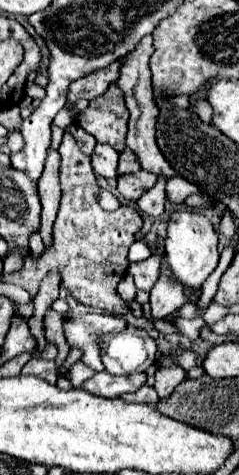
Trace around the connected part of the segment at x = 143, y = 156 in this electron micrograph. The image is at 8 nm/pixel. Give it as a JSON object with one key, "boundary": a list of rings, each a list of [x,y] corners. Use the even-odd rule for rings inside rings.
{"boundary":[[[144,35],[144,39],[140,39],[140,43],[136,45],[134,51],[130,51],[122,63],[120,69],[120,77],[118,77],[118,85],[124,91],[124,99],[126,105],[130,109],[130,123],[128,123],[128,139],[126,145],[134,151],[130,151],[128,147],[120,153],[120,161],[118,161],[118,175],[126,175],[126,173],[136,173],[142,169],[152,171],[154,175],[164,175],[166,179],[174,177],[176,171],[170,167],[170,163],[164,159],[164,155],[160,153],[158,145],[156,145],[156,137],[154,137],[154,125],[156,125],[156,105],[152,101],[152,81],[150,81],[150,67],[148,61],[152,57],[152,35]],[[138,157],[138,159],[136,159]],[[140,161],[140,163],[138,163]]]}

